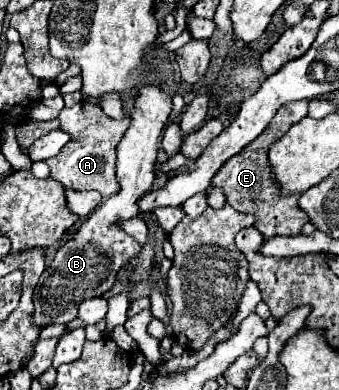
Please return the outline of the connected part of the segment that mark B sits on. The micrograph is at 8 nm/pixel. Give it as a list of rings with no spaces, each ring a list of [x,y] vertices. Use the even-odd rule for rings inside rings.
[[[140,89],[132,109],[132,123],[122,141],[118,143],[116,177],[120,183],[120,193],[116,193],[90,213],[90,217],[78,227],[74,237],[56,251],[50,267],[40,275],[38,285],[34,289],[32,319],[36,327],[42,329],[54,321],[68,323],[76,319],[78,305],[84,299],[100,297],[106,291],[110,291],[120,267],[124,267],[130,257],[136,257],[140,253],[140,243],[134,241],[126,231],[122,231],[120,221],[138,215],[138,199],[146,195],[146,191],[150,191],[154,185],[158,139],[168,123],[170,109],[172,99],[164,95],[160,89]]]

